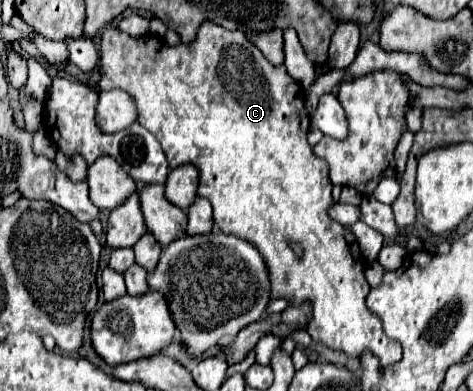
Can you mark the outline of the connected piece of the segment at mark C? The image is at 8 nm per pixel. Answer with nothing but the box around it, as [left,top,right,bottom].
[99,22,401,367]

